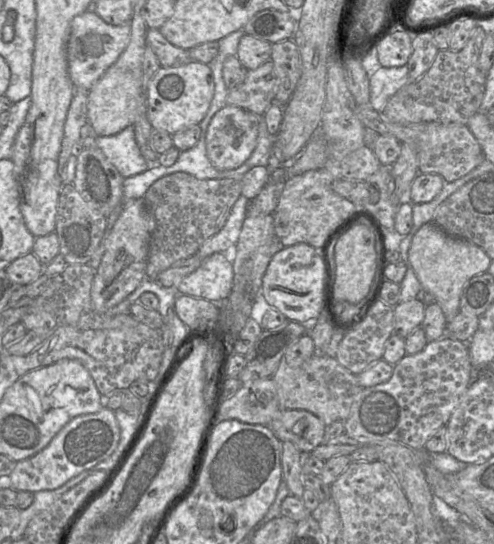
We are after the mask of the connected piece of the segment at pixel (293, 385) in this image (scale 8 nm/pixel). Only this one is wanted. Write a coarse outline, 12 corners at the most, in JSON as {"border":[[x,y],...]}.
{"border":[[336,358],[283,359],[272,378],[282,409],[326,426],[346,421],[363,389]]}

